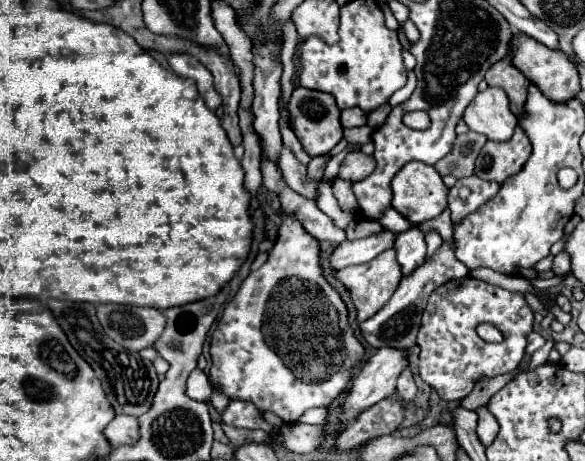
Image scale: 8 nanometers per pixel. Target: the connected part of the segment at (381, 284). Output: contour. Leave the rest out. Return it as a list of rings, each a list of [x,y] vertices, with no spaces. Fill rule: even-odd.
[[[388,249],[384,253],[380,253],[376,259],[368,261],[368,263],[362,263],[362,265],[352,265],[352,267],[346,267],[346,269],[340,269],[338,275],[336,275],[352,293],[352,301],[356,305],[356,319],[358,321],[364,321],[368,317],[372,317],[374,313],[378,313],[386,303],[388,299],[392,297],[392,293],[396,291],[400,279],[402,279],[402,267],[400,263],[396,261],[396,249]]]

